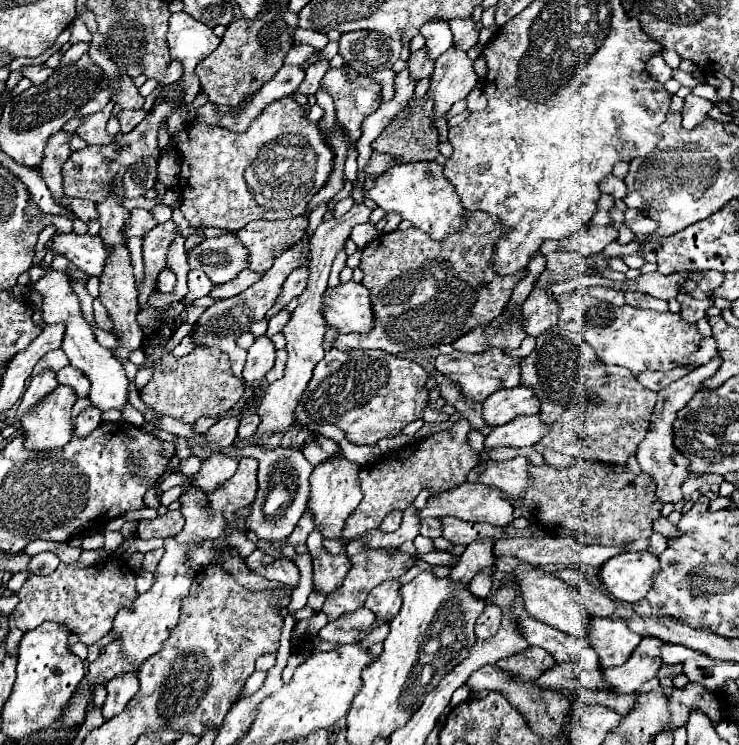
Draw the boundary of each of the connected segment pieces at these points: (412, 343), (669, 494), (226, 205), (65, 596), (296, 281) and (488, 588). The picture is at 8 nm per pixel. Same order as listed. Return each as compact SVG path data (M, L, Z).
M466 212L464 224L458 232L452 232L444 240L432 240L426 232L418 228L394 230L390 234L378 236L362 250L360 268L364 272L362 284L370 290L370 302L374 312L374 326L366 334L346 334L336 336L332 348L338 350L386 350L390 354L400 354L412 348L430 348L440 344L452 344L456 338L464 336L476 326L484 326L494 320L502 308L508 304L516 282L526 274L526 270L512 276L496 276L492 272L492 248L500 238L500 222L486 212Z
M714 356L706 366L700 366L692 372L688 372L684 378L672 382L668 388L662 388L658 392L658 402L656 402L656 408L652 412L652 420L650 420L650 428L648 428L648 434L646 438L640 442L638 450L636 450L636 458L638 458L638 464L640 468L650 474L656 482L656 498L660 502L680 502L684 498L682 494L682 484L686 482L686 478L690 476L690 460L684 458L678 448L674 446L674 420L676 420L676 414L678 410L684 408L684 404L688 404L688 400L698 392L700 384L704 382L704 378L708 378L712 372L716 372L716 368L720 366L720 358Z
M294 94L282 100L270 102L262 114L250 124L246 132L232 132L222 126L210 126L204 122L190 122L184 130L174 134L174 142L180 152L180 196L182 214L192 226L202 224L214 228L226 228L238 232L252 220L278 220L304 214L312 196L326 186L334 168L334 152L328 148L328 140L316 122L306 118L304 108L294 100Z
M113 560L94 566L80 566L80 562L60 564L50 576L30 574L24 586L14 594L20 598L14 608L14 622L22 632L28 632L42 622L58 622L78 634L80 642L86 646L102 640L110 632L116 612L130 608L138 596L135 574L123 571Z
M298 268L296 272L292 272L292 276L288 276L288 280L284 282L284 288L280 292L280 300L278 302L288 304L292 298L298 298L306 290L308 276L310 276L308 268Z
M484 574L474 576L472 582L470 582L470 586L468 586L468 590L470 590L470 594L474 598L482 598L484 600L492 592L492 578L490 576L484 576Z

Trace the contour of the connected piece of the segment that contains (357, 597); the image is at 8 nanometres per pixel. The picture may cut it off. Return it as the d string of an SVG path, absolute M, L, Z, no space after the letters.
M376 548L376 550L362 550L360 554L350 556L352 568L350 568L350 572L348 572L348 576L344 580L344 588L340 592L336 592L336 594L326 598L326 602L322 606L322 612L328 616L328 620L336 620L336 618L340 618L346 612L354 612L354 610L362 608L364 602L366 602L366 596L368 596L368 592L372 588L376 588L378 584L388 582L388 580L398 580L404 572L408 572L414 566L414 562L416 560L412 556L408 556L408 554L400 552L400 550L396 550L394 556L390 556L386 550L380 550L380 548Z

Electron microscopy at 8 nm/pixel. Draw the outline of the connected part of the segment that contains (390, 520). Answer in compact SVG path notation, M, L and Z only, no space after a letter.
M392 510L392 512L388 512L388 516L382 520L380 530L382 530L382 532L392 532L392 530L398 530L400 522L402 522L402 512L400 512L400 510Z

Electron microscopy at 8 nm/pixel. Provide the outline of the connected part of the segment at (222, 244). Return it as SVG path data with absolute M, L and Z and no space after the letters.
M234 234L206 238L188 258L190 268L202 268L214 286L234 280L244 268L248 268L248 262L248 252Z

